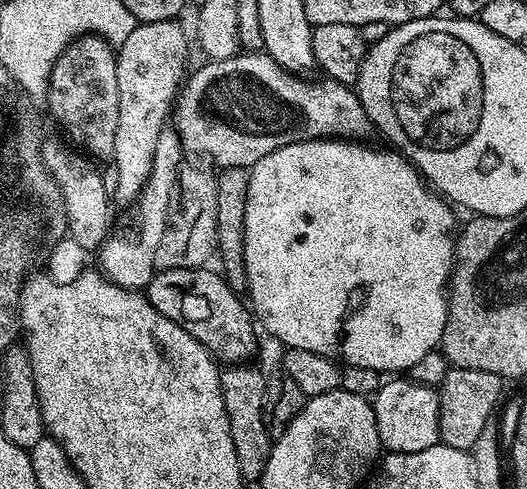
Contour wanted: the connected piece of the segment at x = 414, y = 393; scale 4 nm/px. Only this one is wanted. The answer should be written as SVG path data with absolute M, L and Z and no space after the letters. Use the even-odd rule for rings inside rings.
M407 376L392 378L395 379L385 383L373 397L382 449L392 454L412 454L440 445L439 395L436 387L412 382Z

